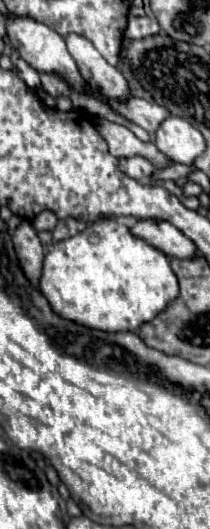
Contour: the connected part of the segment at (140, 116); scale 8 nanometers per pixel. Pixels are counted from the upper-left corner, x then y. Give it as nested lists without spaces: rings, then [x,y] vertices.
[[[132,97],[132,101],[128,101],[128,105],[116,105],[116,101],[108,101],[108,103],[118,113],[122,113],[126,119],[130,119],[136,125],[140,125],[142,129],[146,129],[150,135],[154,135],[154,131],[160,127],[160,123],[170,115],[166,107],[162,107],[154,101],[138,99],[138,97]]]

